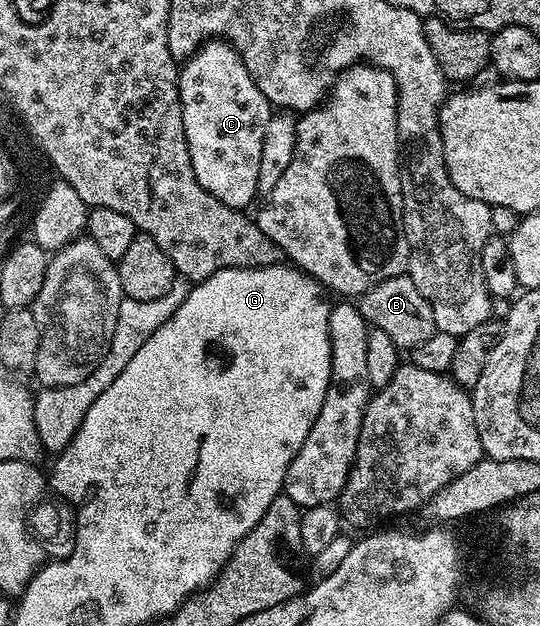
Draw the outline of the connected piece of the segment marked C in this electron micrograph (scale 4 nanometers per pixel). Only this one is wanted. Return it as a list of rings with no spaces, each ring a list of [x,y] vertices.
[[[207,40],[198,47],[196,53],[185,59],[178,76],[178,91],[182,101],[184,136],[188,140],[188,152],[196,180],[209,194],[216,196],[216,200],[228,204],[233,210],[245,211],[246,205],[259,197],[260,156],[272,113],[270,102],[264,92],[260,92],[256,80],[252,80],[238,51],[225,40]]]

